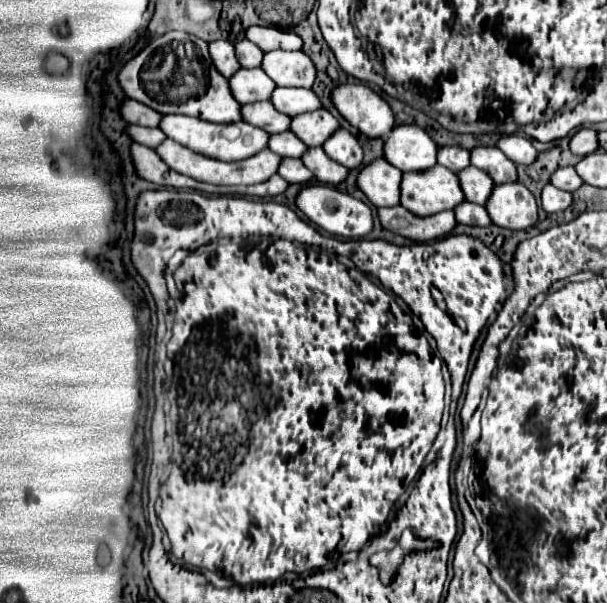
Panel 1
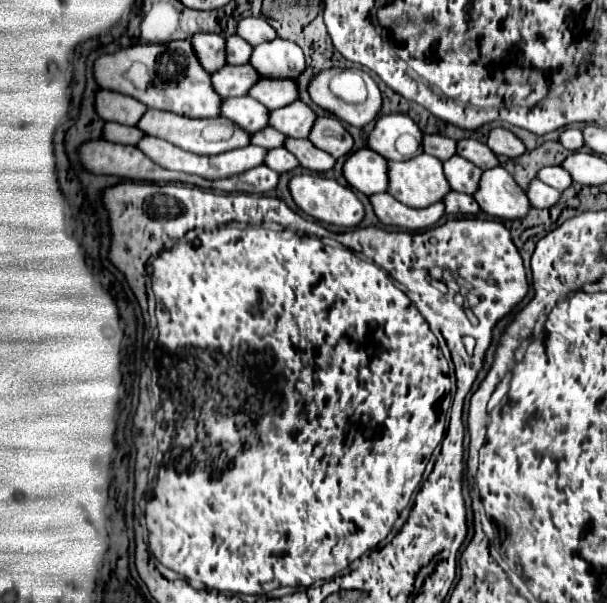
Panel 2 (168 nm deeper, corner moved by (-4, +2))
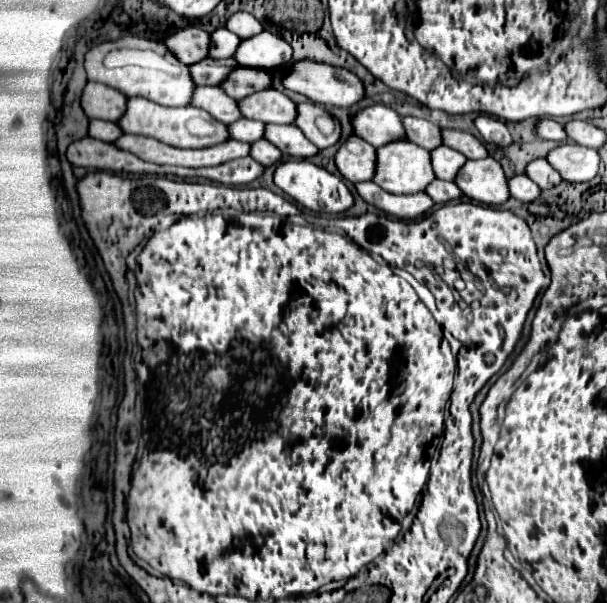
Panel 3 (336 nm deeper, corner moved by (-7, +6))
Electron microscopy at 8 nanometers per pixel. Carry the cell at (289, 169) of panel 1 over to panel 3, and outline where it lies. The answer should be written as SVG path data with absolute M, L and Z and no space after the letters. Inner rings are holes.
M260 139L260 141L254 141L252 145L250 145L250 157L252 159L256 159L260 165L272 165L272 163L276 163L278 159L280 159L280 149L276 149L276 145L272 145L270 141L266 141L266 139Z

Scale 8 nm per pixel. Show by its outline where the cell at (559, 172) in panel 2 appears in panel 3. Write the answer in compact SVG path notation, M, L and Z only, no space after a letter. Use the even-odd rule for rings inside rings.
M536 159L526 165L526 175L540 187L540 189L552 189L554 185L562 183L560 173L548 165L546 159Z

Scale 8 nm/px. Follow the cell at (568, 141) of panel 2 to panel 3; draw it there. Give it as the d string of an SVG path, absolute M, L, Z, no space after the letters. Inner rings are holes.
M548 117L536 121L536 133L538 133L540 139L548 139L548 141L560 141L560 143L564 143L568 139L566 133L564 133L564 127L560 123L548 119Z

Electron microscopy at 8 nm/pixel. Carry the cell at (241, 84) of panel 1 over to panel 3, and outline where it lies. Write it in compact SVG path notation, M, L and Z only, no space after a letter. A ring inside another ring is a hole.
M206 57L204 61L190 67L190 77L196 85L220 85L220 81L224 81L224 77L232 73L232 69L236 69L236 61L232 59L214 61Z

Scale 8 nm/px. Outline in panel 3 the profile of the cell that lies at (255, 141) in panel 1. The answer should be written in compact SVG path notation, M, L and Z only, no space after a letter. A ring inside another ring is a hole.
M128 97L128 107L124 111L124 115L116 121L116 125L124 131L124 133L132 133L132 135L148 135L154 137L166 145L172 147L212 147L218 145L222 141L228 139L228 131L226 125L220 121L212 121L212 117L208 117L208 113L202 113L202 109L196 107L162 107L156 105L144 97Z

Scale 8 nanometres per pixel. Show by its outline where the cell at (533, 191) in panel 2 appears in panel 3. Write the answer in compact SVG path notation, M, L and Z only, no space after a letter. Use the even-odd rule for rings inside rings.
M514 175L512 179L508 179L508 191L514 199L530 203L540 195L540 189L534 181L528 181L528 177L524 175Z

